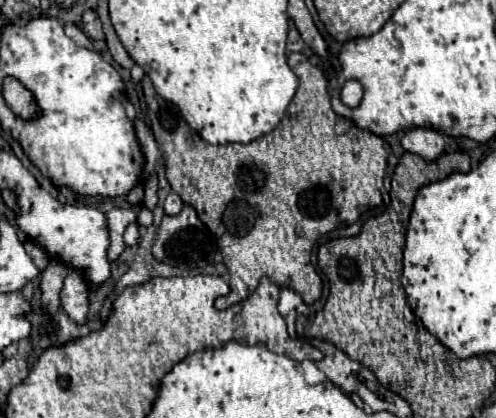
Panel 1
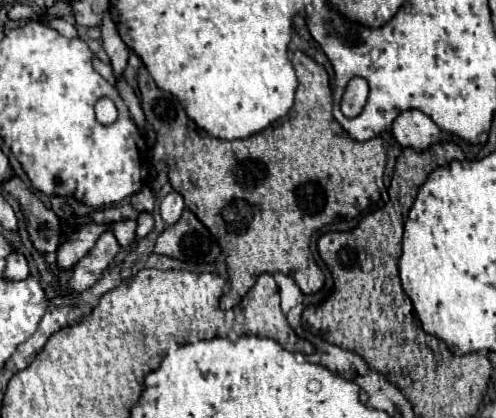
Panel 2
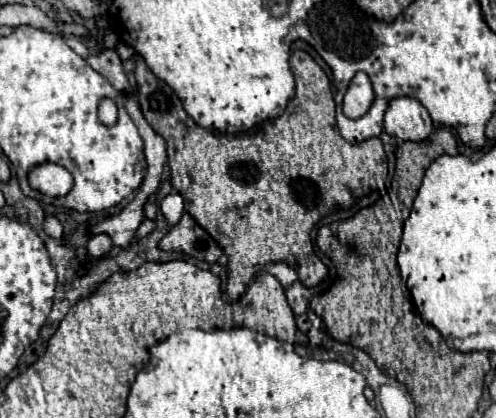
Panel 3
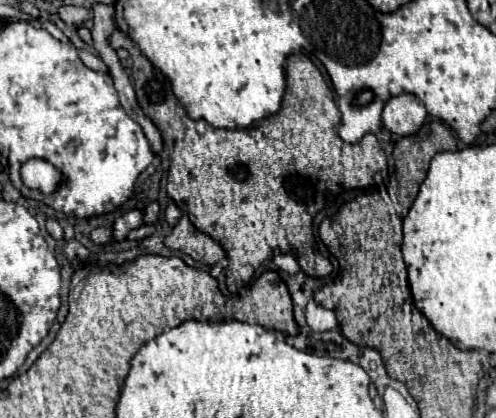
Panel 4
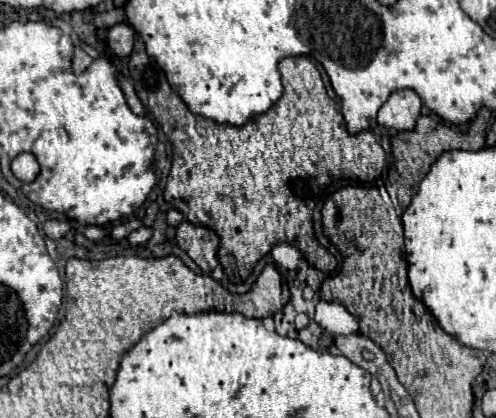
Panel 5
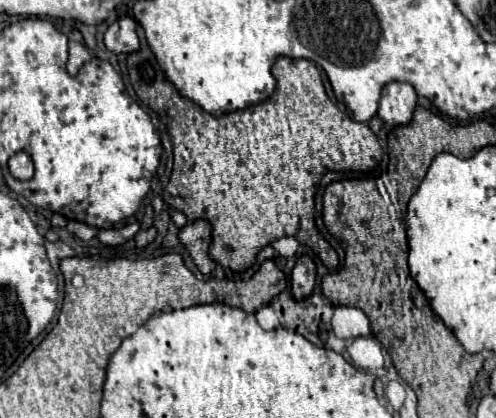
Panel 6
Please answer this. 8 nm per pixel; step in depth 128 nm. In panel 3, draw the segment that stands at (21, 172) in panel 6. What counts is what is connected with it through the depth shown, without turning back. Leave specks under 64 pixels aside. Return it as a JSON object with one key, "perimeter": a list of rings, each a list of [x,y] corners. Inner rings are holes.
{"perimeter":[[[42,164],[29,173],[29,183],[40,193],[50,196],[64,196],[70,192],[74,178],[72,174],[58,164]],[[35,171],[35,174],[33,173]]]}

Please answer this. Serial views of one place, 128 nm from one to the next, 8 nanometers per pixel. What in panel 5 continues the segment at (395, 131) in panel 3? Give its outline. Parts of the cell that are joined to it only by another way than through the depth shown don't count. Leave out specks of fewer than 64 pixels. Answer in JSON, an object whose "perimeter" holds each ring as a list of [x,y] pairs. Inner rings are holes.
{"perimeter":[[[396,90],[378,112],[378,124],[394,130],[412,130],[422,110],[422,100],[414,90]]]}

